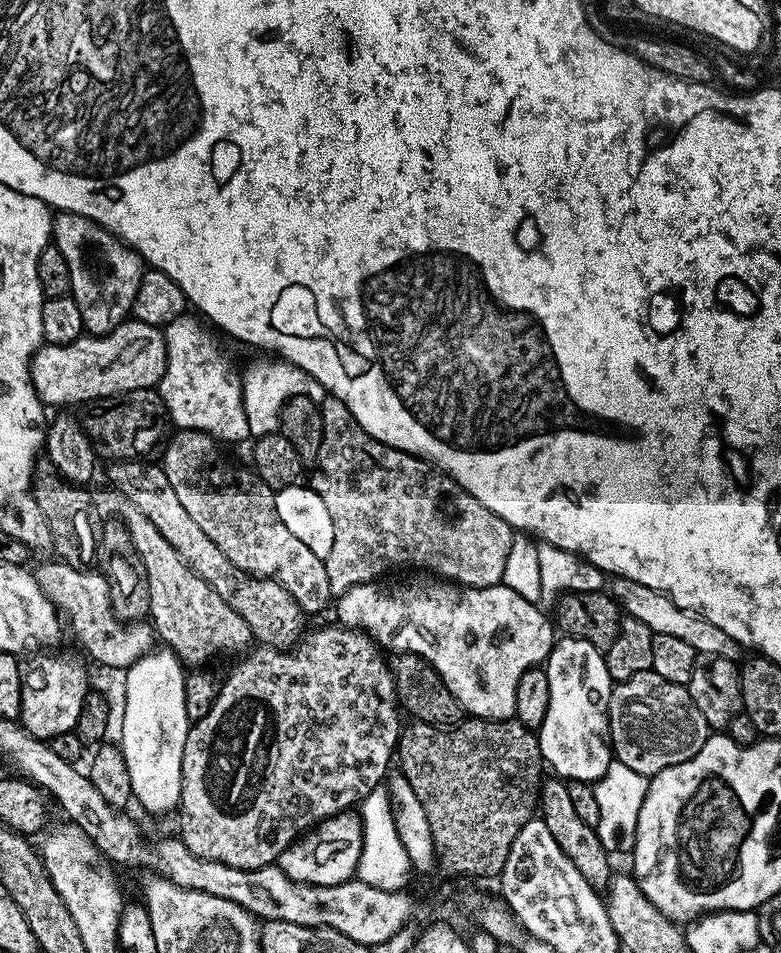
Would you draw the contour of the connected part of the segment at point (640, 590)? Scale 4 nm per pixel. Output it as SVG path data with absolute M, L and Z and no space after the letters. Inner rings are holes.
M616 578L611 581L611 584L611 595L621 609L627 615L638 618L638 622L646 622L646 626L650 626L652 633L674 634L674 638L682 638L682 642L690 642L693 650L705 657L721 656L735 661L741 659L741 645L730 639L726 630L718 630L718 626L714 626L714 622L710 622L705 616L698 616L694 612L688 612L686 609L678 607L666 592L655 592L650 590L650 586L642 586L642 582L633 580Z

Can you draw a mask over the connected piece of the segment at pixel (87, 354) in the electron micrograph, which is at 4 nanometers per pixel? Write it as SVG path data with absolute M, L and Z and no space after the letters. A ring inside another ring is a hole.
M128 318L104 336L85 334L69 344L44 344L32 355L32 385L45 405L84 406L134 390L155 389L166 370L167 357L163 331Z

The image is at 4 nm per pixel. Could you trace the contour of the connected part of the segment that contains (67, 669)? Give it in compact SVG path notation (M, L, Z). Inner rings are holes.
M36 656L29 664L23 665L22 706L19 723L32 736L50 742L58 734L73 731L82 714L84 699L90 691L88 676L76 660L67 660L64 656Z

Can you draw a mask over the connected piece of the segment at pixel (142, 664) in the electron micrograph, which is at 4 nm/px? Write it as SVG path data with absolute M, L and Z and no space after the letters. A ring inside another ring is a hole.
M153 650L148 655L143 656L138 662L134 662L131 668L123 673L124 676L124 717L120 720L120 740L118 747L121 754L126 758L126 770L130 770L130 786L135 803L140 803L148 812L168 812L177 807L180 803L180 791L182 790L182 754L186 746L186 738L190 727L186 714L186 686L184 679L186 677L185 665L173 652L167 650Z

